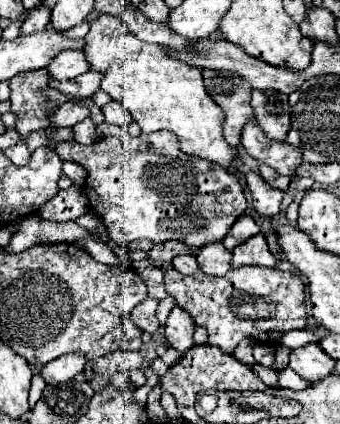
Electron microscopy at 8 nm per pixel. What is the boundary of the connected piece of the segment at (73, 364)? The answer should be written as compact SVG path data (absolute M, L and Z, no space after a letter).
M67 353L65 357L57 357L57 361L47 363L39 375L47 385L63 383L73 379L77 373L81 373L83 365L85 365L85 357L81 357L81 353L73 353L73 355Z

